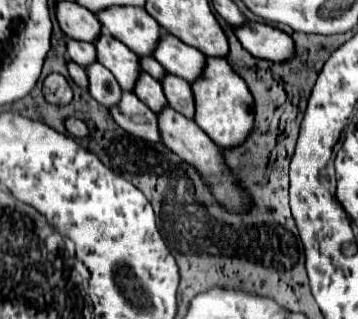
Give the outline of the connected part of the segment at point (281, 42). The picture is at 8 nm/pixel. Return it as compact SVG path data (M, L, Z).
M249 21L247 25L235 29L235 35L239 37L241 45L259 59L287 63L287 59L291 59L295 53L293 37L267 23Z

